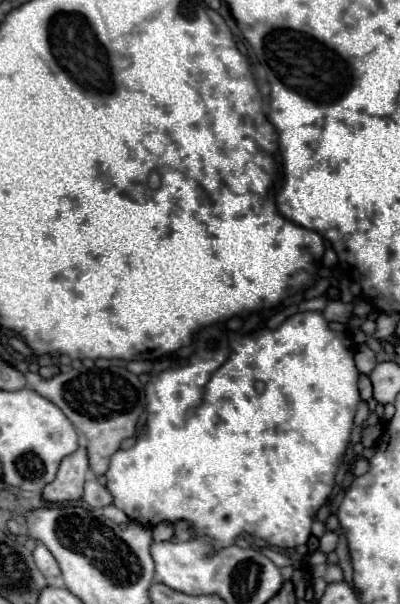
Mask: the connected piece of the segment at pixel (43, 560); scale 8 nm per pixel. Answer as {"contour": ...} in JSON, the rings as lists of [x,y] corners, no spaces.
{"contour":[[[38,544],[34,548],[34,562],[38,566],[38,570],[46,576],[46,578],[54,578],[60,576],[60,566],[56,562],[56,558],[50,554],[50,550],[44,544]]]}

